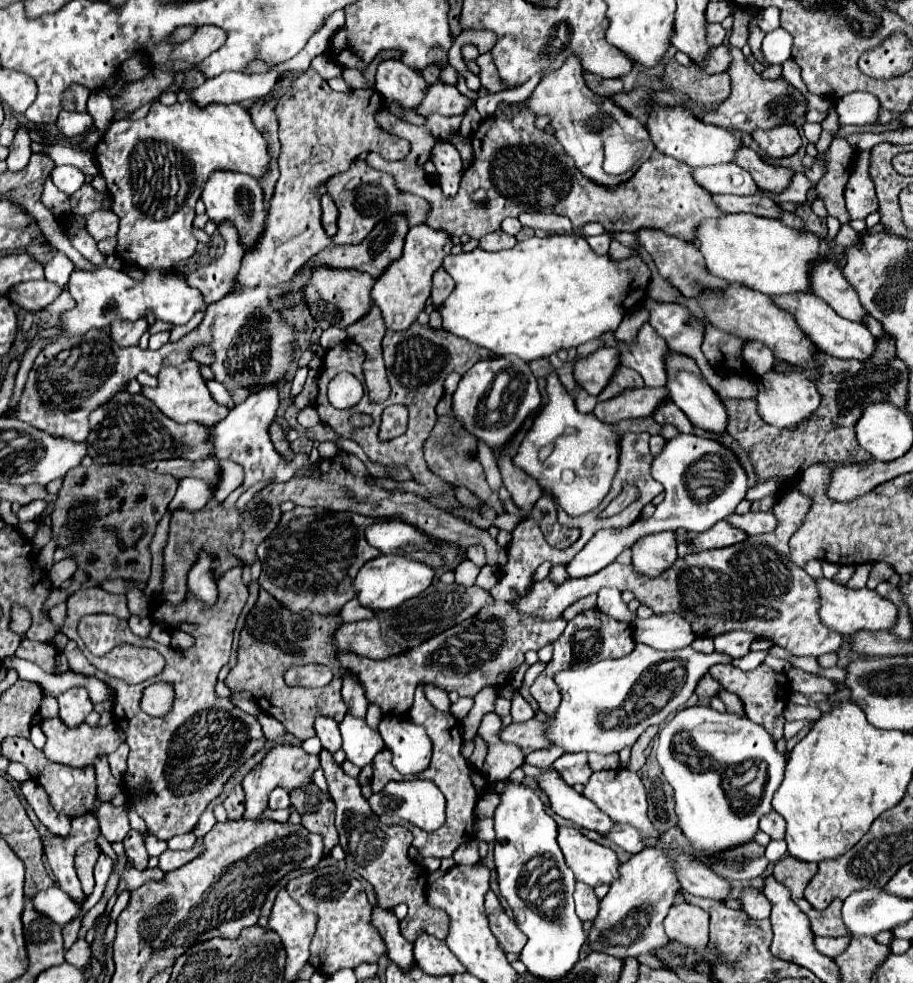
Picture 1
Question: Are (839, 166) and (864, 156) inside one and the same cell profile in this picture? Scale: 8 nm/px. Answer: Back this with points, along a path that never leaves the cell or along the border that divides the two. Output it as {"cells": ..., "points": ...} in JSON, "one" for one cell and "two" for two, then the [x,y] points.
{"cells":"two","points":[[850,220],[850,215],[846,208],[844,192],[847,187],[850,174],[852,173],[854,162],[857,158],[857,152]]}

